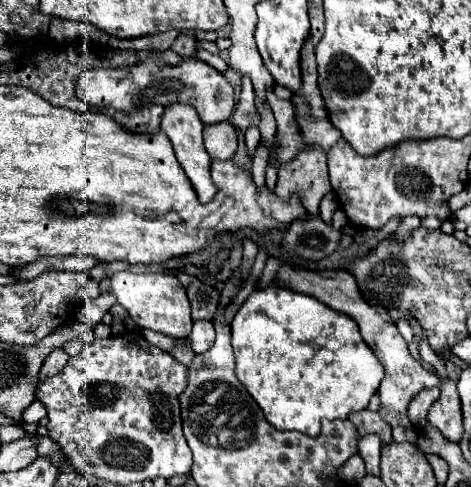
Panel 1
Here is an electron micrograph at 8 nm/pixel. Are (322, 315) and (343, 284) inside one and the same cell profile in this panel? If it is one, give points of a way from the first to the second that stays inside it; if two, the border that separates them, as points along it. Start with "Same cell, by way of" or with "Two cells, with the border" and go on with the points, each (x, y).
Two cells, with the border (292, 290), (313, 296), (322, 304), (326, 304), (326, 306), (338, 312), (343, 312), (346, 316), (350, 316), (350, 318), (356, 321), (360, 331)

